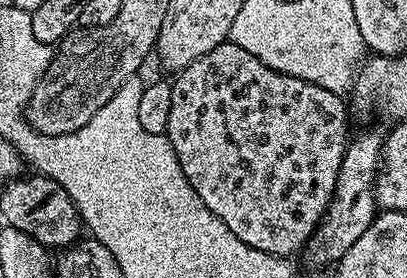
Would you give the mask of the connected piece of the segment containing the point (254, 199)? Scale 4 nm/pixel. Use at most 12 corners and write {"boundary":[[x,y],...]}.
{"boundary":[[228,40],[165,134],[243,244],[293,256],[333,199],[346,99]]}

